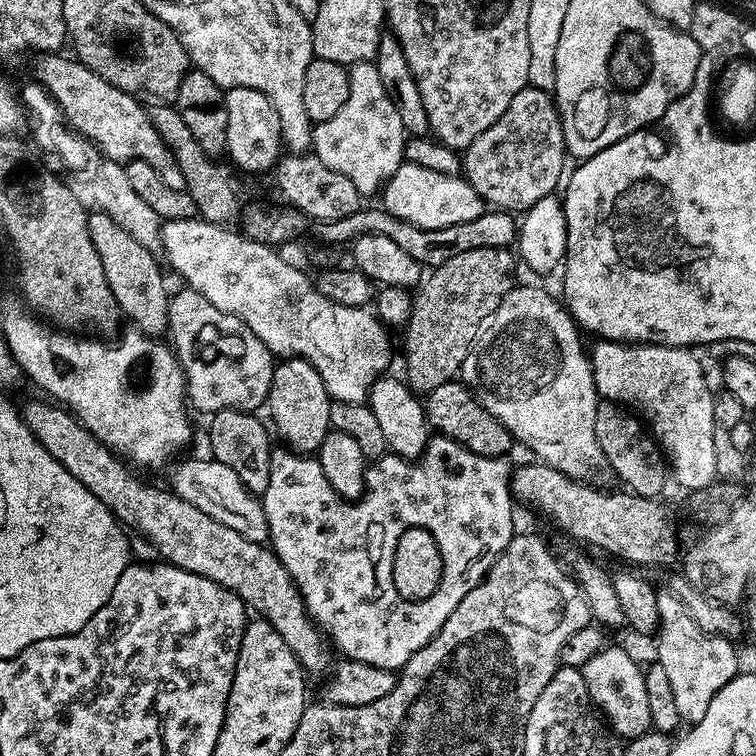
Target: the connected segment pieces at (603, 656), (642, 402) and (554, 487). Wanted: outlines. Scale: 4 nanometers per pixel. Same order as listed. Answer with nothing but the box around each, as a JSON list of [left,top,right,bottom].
[[582,646,652,741],[590,340,717,490],[510,462,682,566]]

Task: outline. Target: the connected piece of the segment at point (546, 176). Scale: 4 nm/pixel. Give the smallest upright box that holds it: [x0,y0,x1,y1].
[462,87,566,210]

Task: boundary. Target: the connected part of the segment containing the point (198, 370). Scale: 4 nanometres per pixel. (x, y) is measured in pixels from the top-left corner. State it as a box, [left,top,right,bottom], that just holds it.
[168,286,274,414]

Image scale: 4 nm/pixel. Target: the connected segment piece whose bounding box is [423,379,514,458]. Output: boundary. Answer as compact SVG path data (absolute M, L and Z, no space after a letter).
M459 379L446 382L438 386L438 390L427 393L423 405L429 425L439 435L466 446L466 450L474 454L504 458L509 455L507 452L514 447L512 435L508 433L506 426L502 426L502 422L498 422L498 418L494 418L490 410L482 407L476 398L476 393Z

